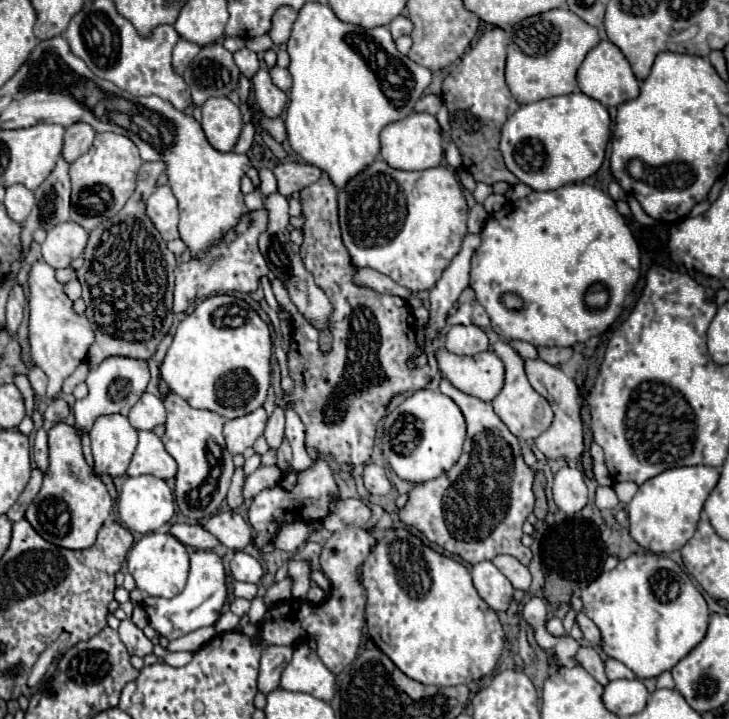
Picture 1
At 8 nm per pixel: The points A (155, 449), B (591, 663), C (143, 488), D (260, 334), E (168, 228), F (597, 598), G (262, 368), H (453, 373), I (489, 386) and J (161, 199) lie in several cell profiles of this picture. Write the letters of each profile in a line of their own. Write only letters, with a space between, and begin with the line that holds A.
A
B
C
D G
E J
F
H I

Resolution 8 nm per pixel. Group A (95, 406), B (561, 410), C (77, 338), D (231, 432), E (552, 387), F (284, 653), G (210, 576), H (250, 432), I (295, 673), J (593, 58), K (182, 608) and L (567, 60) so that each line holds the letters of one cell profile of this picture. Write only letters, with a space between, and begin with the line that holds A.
A
B E
C
D H
F
G K
I
J
L

